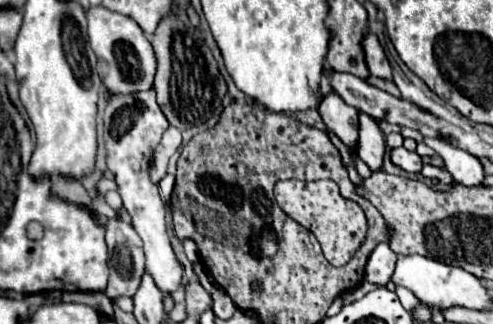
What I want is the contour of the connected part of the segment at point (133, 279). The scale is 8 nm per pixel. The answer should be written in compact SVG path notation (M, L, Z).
M98 195L92 201L92 211L98 215L104 215L108 219L106 223L106 243L110 249L110 285L106 287L108 297L118 297L118 295L134 295L134 289L138 289L138 281L144 273L144 253L142 253L142 239L134 231L134 227L122 219L118 219L118 213L104 201L102 195Z

